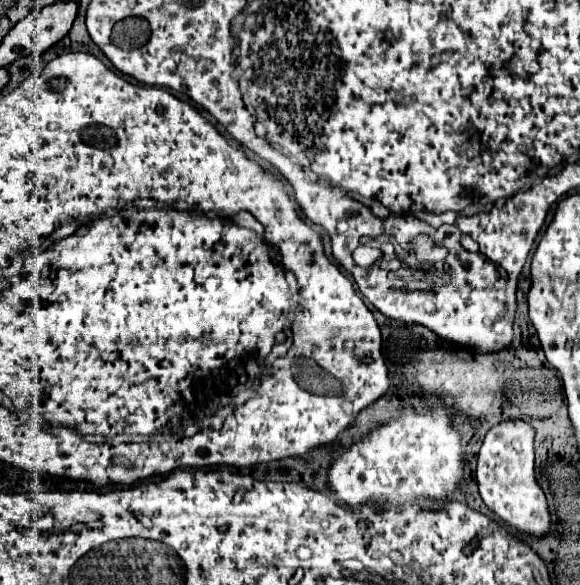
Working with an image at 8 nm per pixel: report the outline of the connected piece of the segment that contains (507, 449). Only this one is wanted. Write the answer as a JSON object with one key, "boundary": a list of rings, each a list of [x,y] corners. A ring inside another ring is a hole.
{"boundary":[[[503,421],[493,427],[481,445],[475,477],[479,483],[481,499],[499,519],[503,519],[519,533],[541,539],[551,529],[551,517],[545,493],[535,479],[533,435],[533,427],[525,421]]]}

